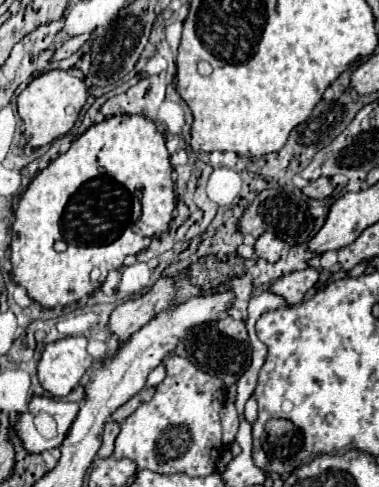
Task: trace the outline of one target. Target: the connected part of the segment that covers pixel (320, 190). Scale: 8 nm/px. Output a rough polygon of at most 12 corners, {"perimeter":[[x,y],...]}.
{"perimeter":[[320,176],[302,188],[308,198],[328,198],[330,178]]}

